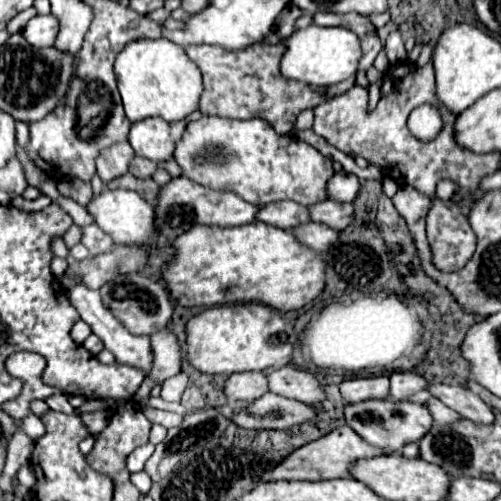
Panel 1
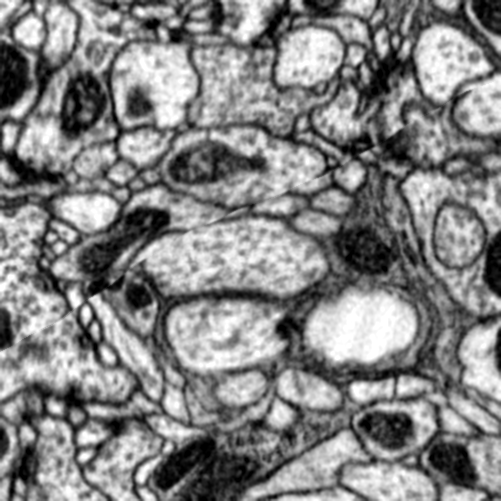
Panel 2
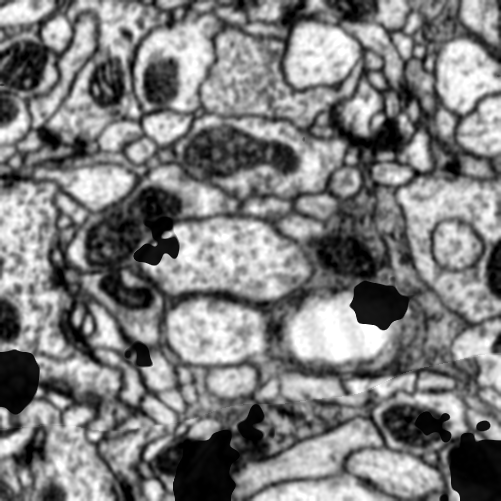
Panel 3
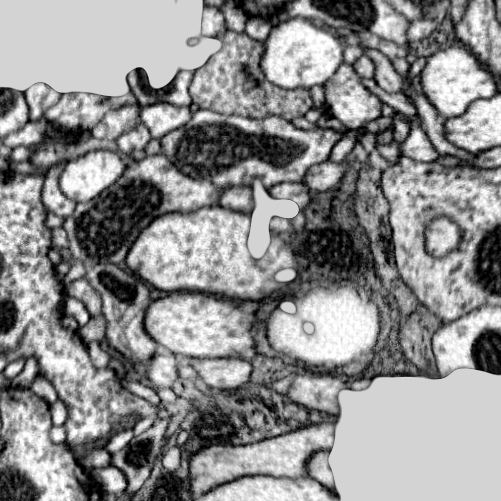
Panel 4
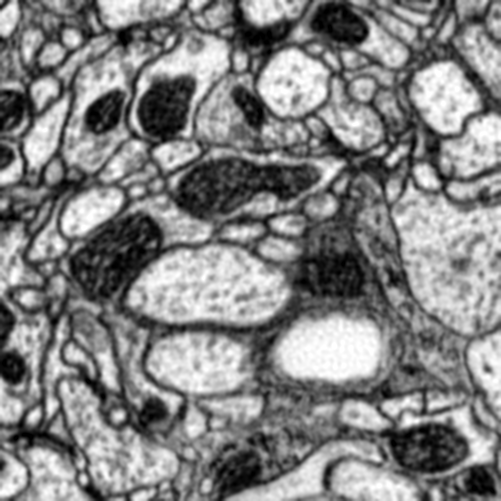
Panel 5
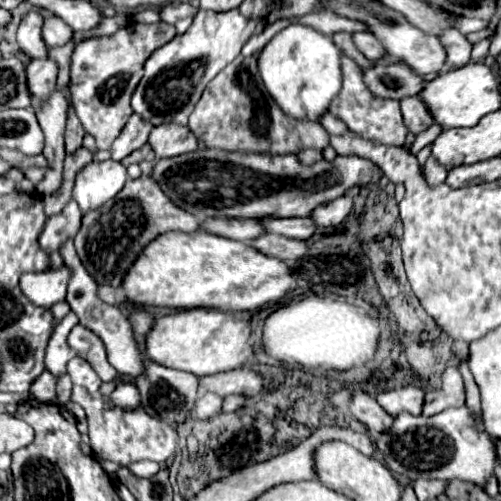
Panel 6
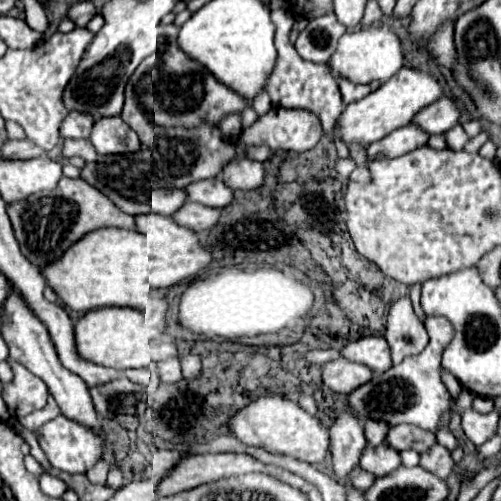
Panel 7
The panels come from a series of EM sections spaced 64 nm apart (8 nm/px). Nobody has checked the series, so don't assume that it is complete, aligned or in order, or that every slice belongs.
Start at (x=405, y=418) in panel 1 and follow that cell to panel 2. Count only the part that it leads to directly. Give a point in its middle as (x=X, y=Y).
(x=391, y=430)

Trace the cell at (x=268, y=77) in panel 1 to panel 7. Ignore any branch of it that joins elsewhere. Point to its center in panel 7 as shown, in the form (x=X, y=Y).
(x=169, y=90)

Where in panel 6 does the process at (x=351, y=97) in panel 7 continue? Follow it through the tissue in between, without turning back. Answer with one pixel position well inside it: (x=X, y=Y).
(x=415, y=113)

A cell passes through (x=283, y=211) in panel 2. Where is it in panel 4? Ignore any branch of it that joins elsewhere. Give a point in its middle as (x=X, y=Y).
(x=239, y=200)

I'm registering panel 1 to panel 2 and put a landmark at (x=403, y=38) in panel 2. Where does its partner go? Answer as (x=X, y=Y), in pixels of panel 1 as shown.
(x=417, y=41)

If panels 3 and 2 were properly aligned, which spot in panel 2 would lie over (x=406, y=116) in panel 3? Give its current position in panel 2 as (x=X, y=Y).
(x=383, y=112)

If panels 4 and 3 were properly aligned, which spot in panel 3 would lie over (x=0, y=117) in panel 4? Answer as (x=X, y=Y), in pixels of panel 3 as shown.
(x=5, y=127)

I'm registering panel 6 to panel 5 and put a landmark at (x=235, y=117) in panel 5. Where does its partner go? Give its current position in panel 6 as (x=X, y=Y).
(x=241, y=107)

